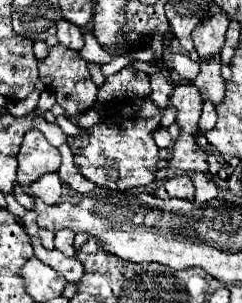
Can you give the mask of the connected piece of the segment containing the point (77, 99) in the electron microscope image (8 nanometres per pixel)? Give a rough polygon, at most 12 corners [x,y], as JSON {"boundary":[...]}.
{"boundary":[[61,44],[39,60],[39,76],[67,118],[97,102],[77,50]]}

